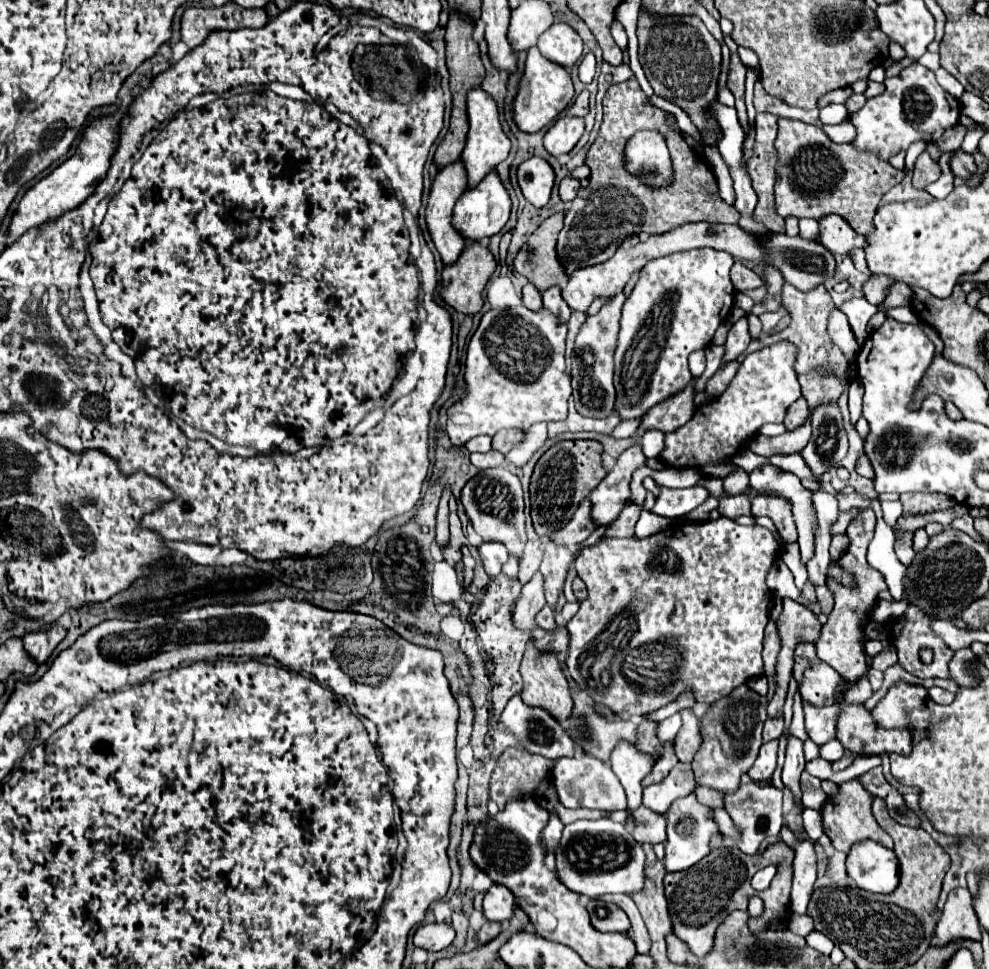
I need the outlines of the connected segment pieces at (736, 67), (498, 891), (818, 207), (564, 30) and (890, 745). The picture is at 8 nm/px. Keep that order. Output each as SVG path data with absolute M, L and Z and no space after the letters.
M731 54L731 72L729 72L727 88L735 96L735 108L739 112L739 124L745 128L745 134L749 136L751 126L749 126L749 118L747 118L747 106L743 100L745 98L745 66L741 64L737 54Z
M493 884L483 898L483 914L487 916L487 920L505 922L513 916L513 910L515 910L515 896L511 894L511 890L507 890L507 886Z
M779 118L779 134L775 140L775 148L779 152L777 162L777 184L775 184L775 204L779 216L797 216L797 218L815 218L819 220L825 214L843 216L857 234L871 232L871 218L875 216L877 204L883 194L889 192L895 184L899 184L905 176L905 170L895 170L889 162L881 162L873 154L857 152L849 144L835 144L827 138L827 134L813 124L803 124L801 120Z
M555 22L539 36L539 50L551 62L571 68L583 54L583 40L565 22Z
M861 704L841 708L837 722L837 740L855 754L911 754L911 736L907 730L883 730Z

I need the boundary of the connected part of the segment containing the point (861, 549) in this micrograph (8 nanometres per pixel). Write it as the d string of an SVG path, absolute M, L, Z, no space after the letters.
M871 508L863 510L849 524L849 528L847 528L849 548L845 550L845 554L837 562L839 562L839 566L843 566L843 570L847 570L847 574L851 574L855 578L855 586L839 586L839 582L835 582L835 578L827 580L827 588L833 592L833 598L835 598L835 608L829 614L827 622L823 624L821 636L817 640L817 656L825 664L835 668L849 682L855 682L863 676L863 628L865 628L865 620L869 620L869 614L873 612L873 608L877 604L879 592L887 590L883 574L875 568L869 568L869 564L865 560L865 552L867 552L867 546L873 538L875 524L877 524L877 518L875 518L875 512Z

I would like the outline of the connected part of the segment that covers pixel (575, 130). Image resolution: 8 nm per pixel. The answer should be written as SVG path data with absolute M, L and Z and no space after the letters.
M575 116L559 118L545 134L545 150L555 158L561 154L569 154L583 136L583 130L585 130L583 118Z

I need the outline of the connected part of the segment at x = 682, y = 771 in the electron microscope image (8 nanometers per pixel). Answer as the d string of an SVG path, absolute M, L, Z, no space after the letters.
M677 764L663 782L651 784L643 792L643 806L653 812L667 812L675 798L687 796L697 786L691 764Z

